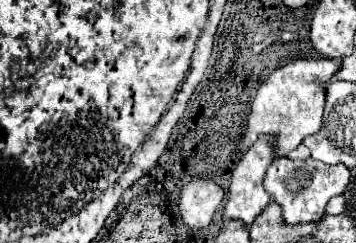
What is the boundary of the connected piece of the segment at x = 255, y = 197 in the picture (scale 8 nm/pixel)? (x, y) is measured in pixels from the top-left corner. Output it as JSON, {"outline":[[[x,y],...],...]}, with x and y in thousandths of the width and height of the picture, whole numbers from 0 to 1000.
{"outline":[[[736,564],[730,580],[719,580],[691,630],[685,646],[674,654],[674,671],[663,679],[663,695],[652,704],[652,745],[646,745],[646,794],[640,794],[640,819],[624,852],[624,893],[629,901],[669,901],[685,918],[685,934],[708,926],[713,893],[758,835],[753,827],[753,794],[742,794],[742,770],[736,770],[736,737],[742,737],[742,712],[753,695],[753,679],[770,663],[770,613],[753,580],[753,564]]]}

